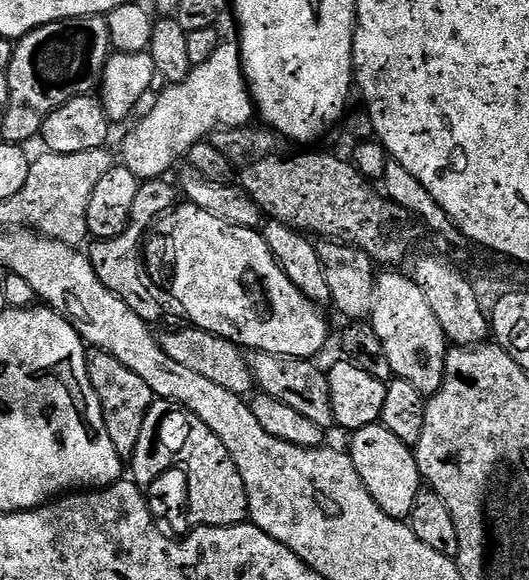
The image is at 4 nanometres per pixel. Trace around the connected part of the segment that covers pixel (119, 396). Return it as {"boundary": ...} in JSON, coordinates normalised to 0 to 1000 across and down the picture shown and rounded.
{"boundary":[[[172,602],[161,612],[161,619],[170,671],[181,676],[185,705],[197,717],[200,755],[212,759],[217,783],[227,784],[234,793],[251,791],[257,766],[265,759],[265,745],[272,740],[272,717],[280,717],[280,703],[295,690],[287,669],[280,669],[280,662],[272,662],[272,655],[265,655],[265,648],[257,648],[257,641],[250,641],[250,634],[234,634],[234,628],[227,628],[227,621],[219,621],[219,614],[212,614],[204,607]]]}

